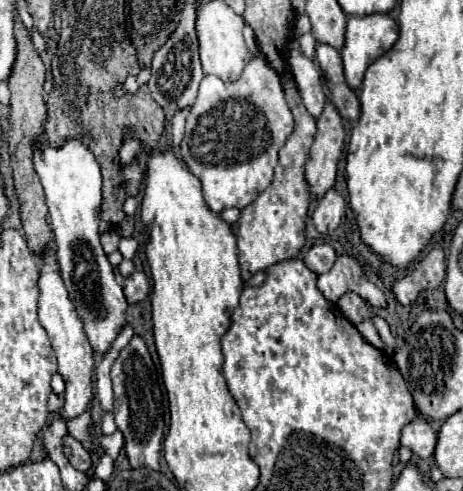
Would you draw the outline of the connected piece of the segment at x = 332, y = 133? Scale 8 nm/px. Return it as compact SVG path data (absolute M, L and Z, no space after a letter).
M326 103L324 113L318 117L318 133L306 163L306 183L316 199L322 199L336 181L336 165L342 155L346 131L342 119L332 103Z

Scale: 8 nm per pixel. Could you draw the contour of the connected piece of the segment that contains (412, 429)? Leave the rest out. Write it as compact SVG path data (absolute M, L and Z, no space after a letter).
M418 417L410 425L402 429L400 445L408 447L412 453L416 453L420 459L428 459L434 453L436 447L436 431L430 427L428 421Z

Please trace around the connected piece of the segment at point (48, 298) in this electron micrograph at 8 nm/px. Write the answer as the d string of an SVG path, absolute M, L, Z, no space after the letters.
M50 249L40 257L40 301L38 301L38 317L42 327L46 329L52 349L58 359L58 373L62 375L65 383L65 401L61 411L64 419L72 419L82 415L92 407L94 391L92 391L92 373L94 373L94 353L92 347L84 335L80 317L76 315L76 309L72 307L72 301L68 299L68 291L60 279L60 271L56 267L56 257L50 253Z

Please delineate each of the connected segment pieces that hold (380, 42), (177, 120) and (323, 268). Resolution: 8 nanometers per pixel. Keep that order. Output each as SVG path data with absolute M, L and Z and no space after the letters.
M374 13L374 15L364 15L364 17L348 17L346 41L344 41L344 47L340 49L340 55L342 55L342 61L344 61L346 83L356 95L360 93L364 71L368 69L368 65L374 59L378 59L380 55L384 55L396 43L396 39L398 39L398 25L388 15Z
M184 109L184 111L178 111L172 119L172 137L174 137L174 143L172 147L178 147L180 141L182 141L182 135L184 135L184 121L186 121L186 115L188 115L190 109Z
M326 243L312 245L304 255L306 267L316 274L328 272L332 269L334 261L336 261L336 251Z

